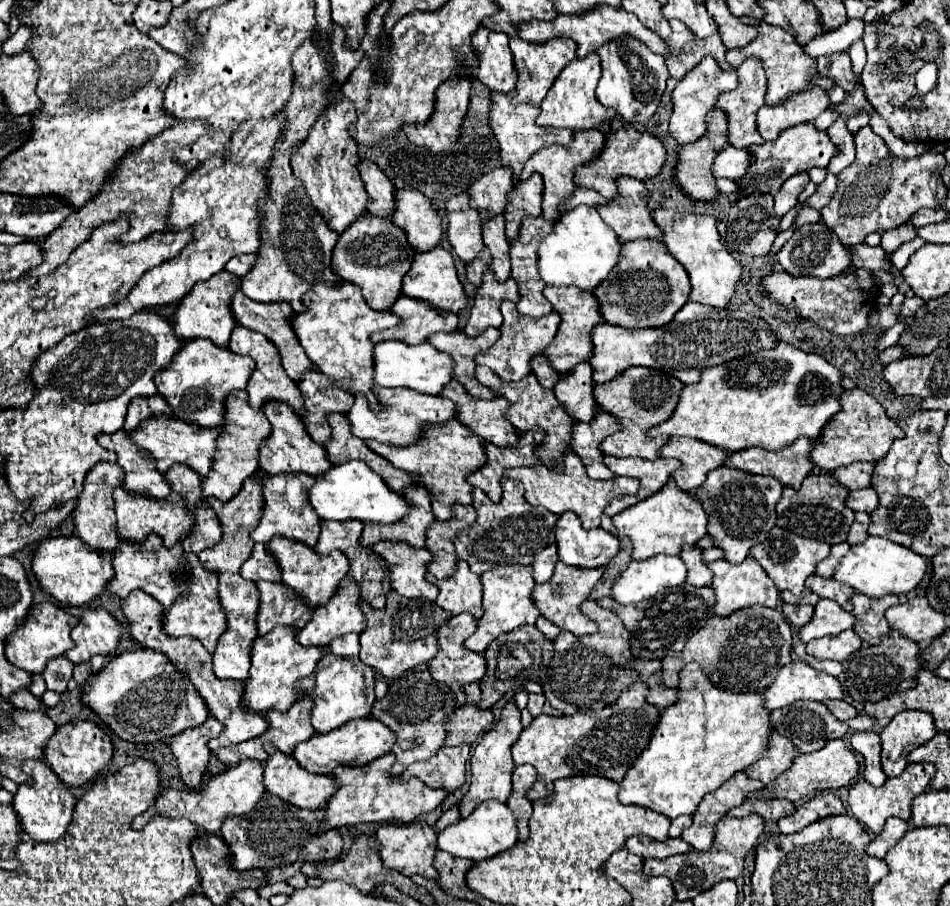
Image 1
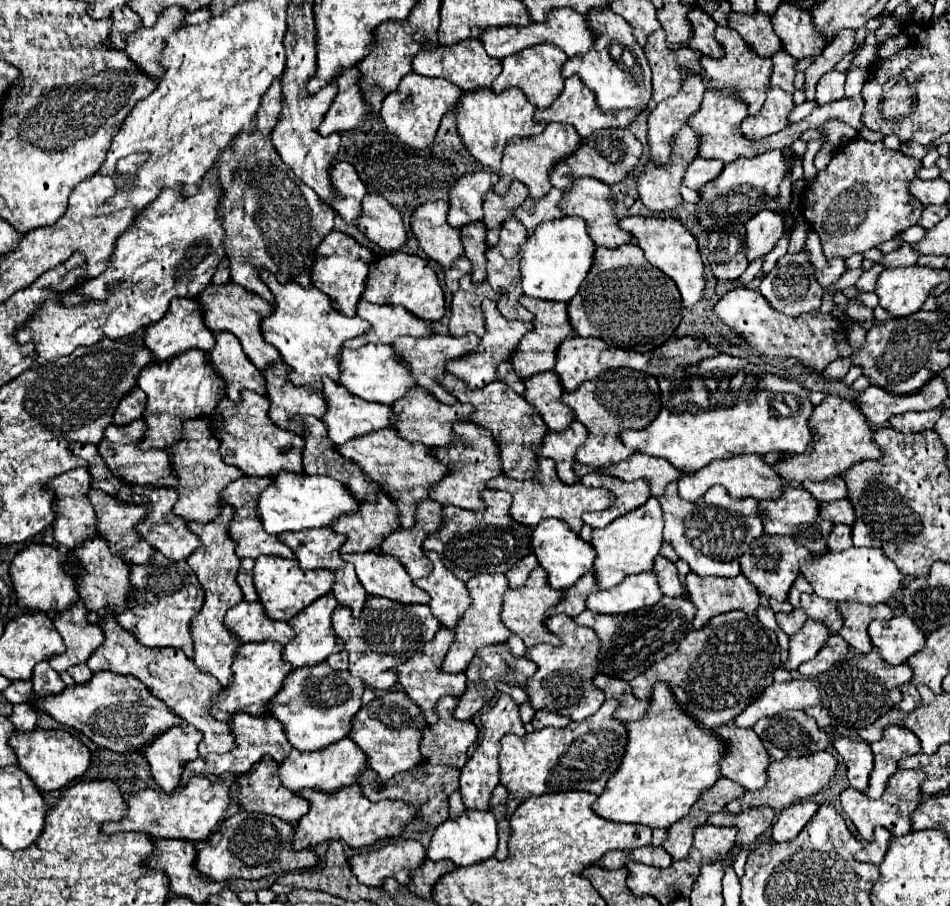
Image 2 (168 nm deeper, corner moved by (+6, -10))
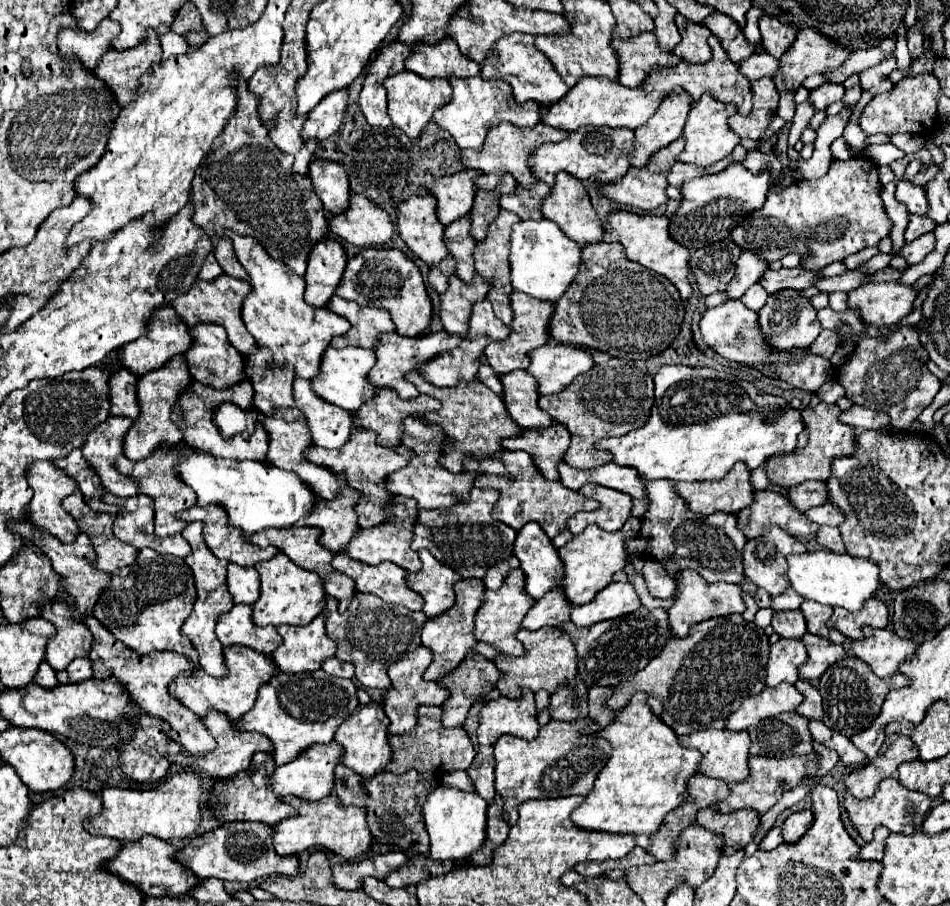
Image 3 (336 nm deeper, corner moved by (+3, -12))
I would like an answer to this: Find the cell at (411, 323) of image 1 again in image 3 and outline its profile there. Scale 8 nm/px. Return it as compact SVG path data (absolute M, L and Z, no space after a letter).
M333 296L329 300L327 308L335 314L341 314L351 324L351 328L345 336L337 336L331 340L333 348L345 348L345 346L373 348L379 344L377 336L381 332L395 332L391 316L383 308L357 306L355 302L343 300L339 296Z

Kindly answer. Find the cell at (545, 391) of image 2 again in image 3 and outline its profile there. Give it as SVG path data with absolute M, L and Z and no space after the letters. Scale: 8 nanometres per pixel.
M513 370L501 376L503 384L503 402L509 416L521 428L545 428L551 424L551 416L547 416L537 400L537 382L525 370Z

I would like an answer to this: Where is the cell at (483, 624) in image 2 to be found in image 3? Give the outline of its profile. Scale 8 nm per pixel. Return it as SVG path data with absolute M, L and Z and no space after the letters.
M469 578L469 580L459 580L453 586L453 590L455 590L453 608L449 608L449 612L443 612L441 616L429 618L425 622L425 628L421 630L423 646L433 652L433 660L431 660L429 668L425 670L425 680L439 680L441 676L445 676L453 668L457 668L457 664L461 664L461 660L465 660L467 650L477 642L473 638L473 616L475 616L475 612L479 608L485 586L477 578Z

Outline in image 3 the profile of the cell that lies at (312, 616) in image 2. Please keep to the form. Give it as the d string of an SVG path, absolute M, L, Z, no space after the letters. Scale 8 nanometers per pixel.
M319 614L307 626L277 626L283 638L281 646L271 654L275 668L285 674L319 670L325 658L335 654L335 644L325 634L325 614Z

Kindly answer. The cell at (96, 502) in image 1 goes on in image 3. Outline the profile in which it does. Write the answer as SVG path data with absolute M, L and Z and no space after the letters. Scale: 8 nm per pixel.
M37 462L31 464L29 472L27 472L27 480L29 486L33 488L33 498L29 502L29 522L35 524L41 530L47 530L51 536L55 536L57 540L69 544L75 540L75 536L79 534L79 526L77 522L61 508L61 500L65 496L69 496L77 484L73 482L73 478L69 478L65 472L61 472L59 468L55 468L51 462Z

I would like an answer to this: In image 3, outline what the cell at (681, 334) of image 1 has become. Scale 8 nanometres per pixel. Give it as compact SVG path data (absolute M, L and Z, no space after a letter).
M545 344L529 352L531 364L527 372L537 380L539 394L555 394L569 386L575 376L593 368L593 356L565 344Z

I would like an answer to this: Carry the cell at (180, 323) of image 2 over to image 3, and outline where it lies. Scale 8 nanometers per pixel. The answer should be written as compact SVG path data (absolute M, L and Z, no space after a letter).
M165 306L165 308L157 308L157 312L153 312L145 336L139 336L137 340L125 344L119 350L119 360L121 360L123 368L133 372L135 376L141 376L141 374L151 372L155 368L161 368L175 354L187 352L189 346L191 346L191 336L187 332L187 326L177 318L177 314L175 314L175 310L171 306Z

